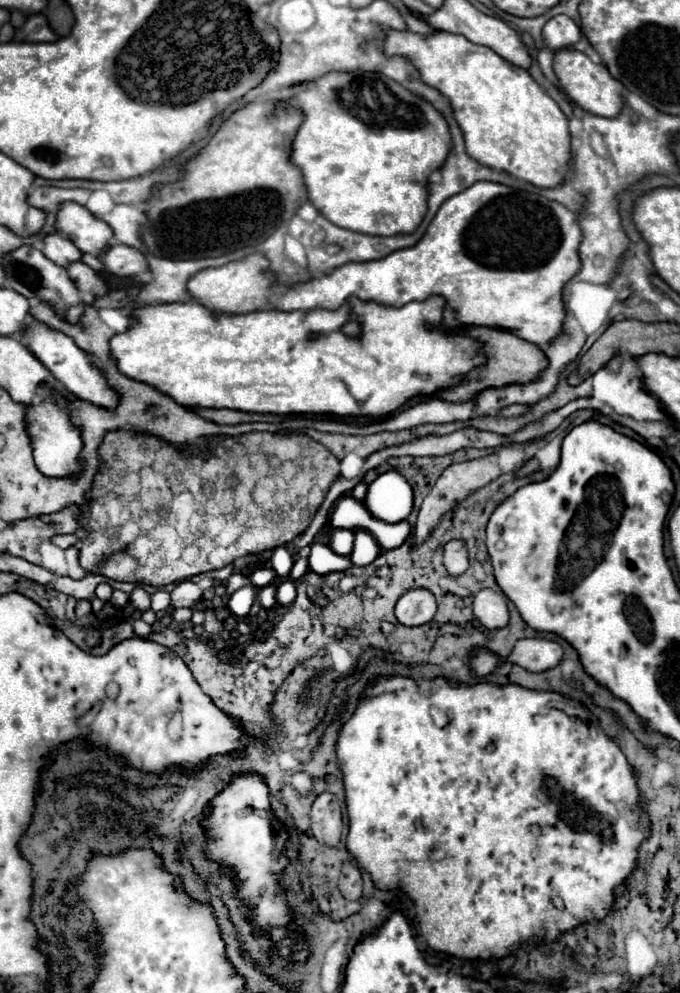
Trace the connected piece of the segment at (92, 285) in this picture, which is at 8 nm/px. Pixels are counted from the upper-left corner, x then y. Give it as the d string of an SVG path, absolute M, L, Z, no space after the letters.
M74 261L66 267L68 277L72 279L72 283L76 283L76 287L84 293L84 295L104 295L106 293L106 285L104 281L98 277L98 273L94 269L90 269L86 263L82 261Z

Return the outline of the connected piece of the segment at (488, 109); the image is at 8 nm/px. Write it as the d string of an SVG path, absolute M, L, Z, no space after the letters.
M388 29L382 53L386 57L406 57L420 73L420 79L438 89L452 105L454 119L460 125L464 135L466 153L482 165L492 169L506 171L518 179L524 179L536 187L556 187L568 179L568 163L572 161L572 147L570 147L570 131L568 119L556 101L530 77L530 73L522 67L516 67L494 53L490 47L476 45L464 35L448 33L448 31L430 31L428 35L410 33L410 31L396 31Z

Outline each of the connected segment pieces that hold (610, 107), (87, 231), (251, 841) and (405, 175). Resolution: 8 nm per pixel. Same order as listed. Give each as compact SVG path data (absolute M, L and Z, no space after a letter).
M560 49L554 53L554 73L562 91L584 111L600 115L600 117L616 117L620 107L624 105L622 97L622 83L616 81L604 65L592 63L588 55L576 49Z
M62 203L56 213L56 229L80 251L100 255L112 241L112 229L78 203Z
M238 775L232 783L220 791L206 809L206 819L202 823L208 829L210 837L210 855L214 861L226 863L228 875L236 875L242 883L238 887L238 897L246 899L250 909L254 911L254 925L264 929L266 925L272 929L272 941L276 943L278 955L304 961L308 959L308 949L302 941L288 937L286 923L290 921L290 911L282 897L282 887L278 883L280 871L286 867L284 859L284 843L286 835L274 815L270 811L268 787L260 775Z
M326 73L314 81L306 81L306 83L298 83L296 85L296 93L286 99L276 103L276 111L278 109L286 109L286 107L294 107L302 113L302 125L296 131L296 137L292 141L292 153L290 153L290 161L292 165L296 165L302 171L304 177L304 185L308 191L308 199L312 201L312 205L334 225L350 229L350 231L358 231L358 233L368 233L368 235L398 235L398 233L412 233L422 217L426 215L426 197L428 197L428 175L434 169L440 169L440 165L444 163L448 151L450 151L450 133L448 133L448 123L444 121L444 117L422 97L410 93L408 89L404 89L402 85L398 85L396 81L378 75L378 73Z

